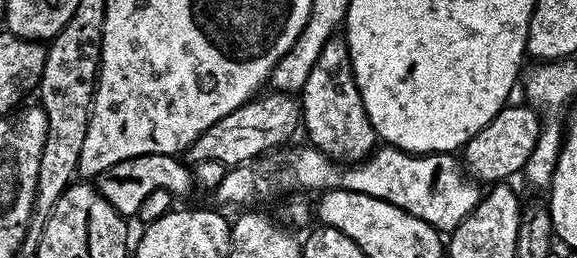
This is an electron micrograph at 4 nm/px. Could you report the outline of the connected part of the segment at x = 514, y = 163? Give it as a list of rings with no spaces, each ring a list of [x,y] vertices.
[[[524,103],[512,104],[500,108],[495,118],[491,118],[483,130],[476,132],[463,149],[463,167],[466,173],[482,185],[492,186],[508,181],[508,176],[513,176],[516,172],[518,175],[524,169],[527,158],[531,158],[531,150],[535,150],[535,142],[541,133],[540,115]]]

